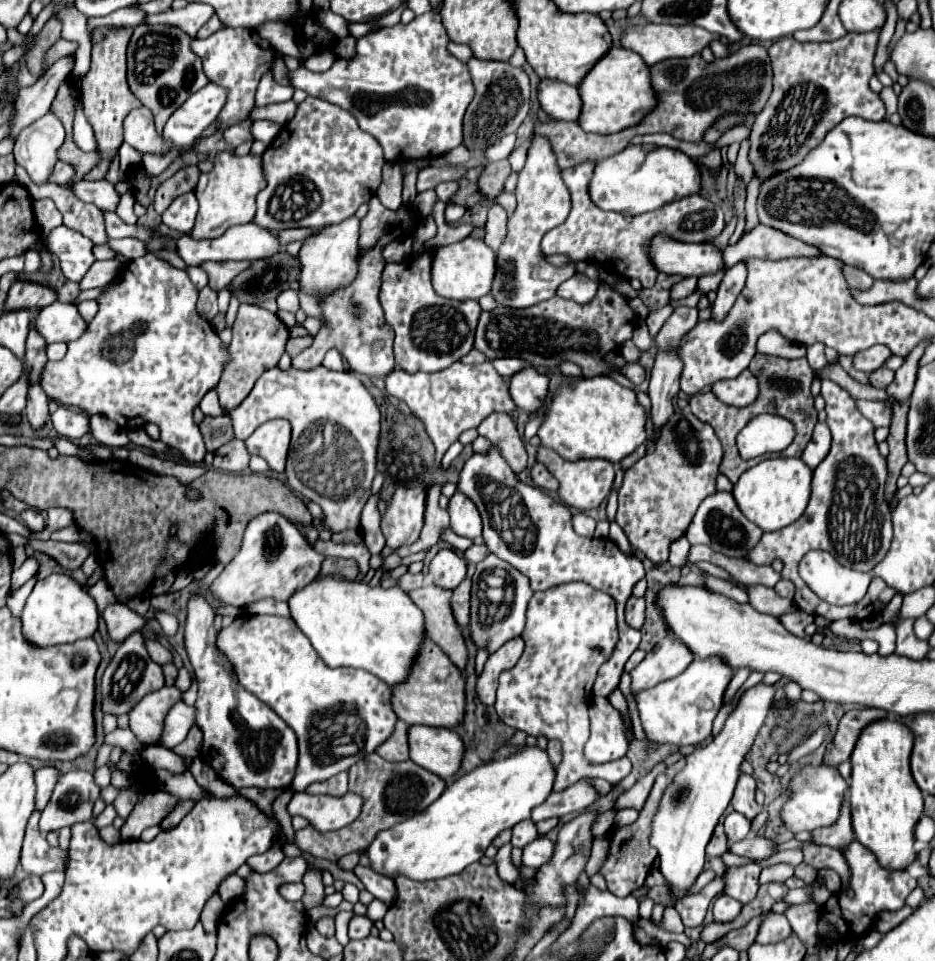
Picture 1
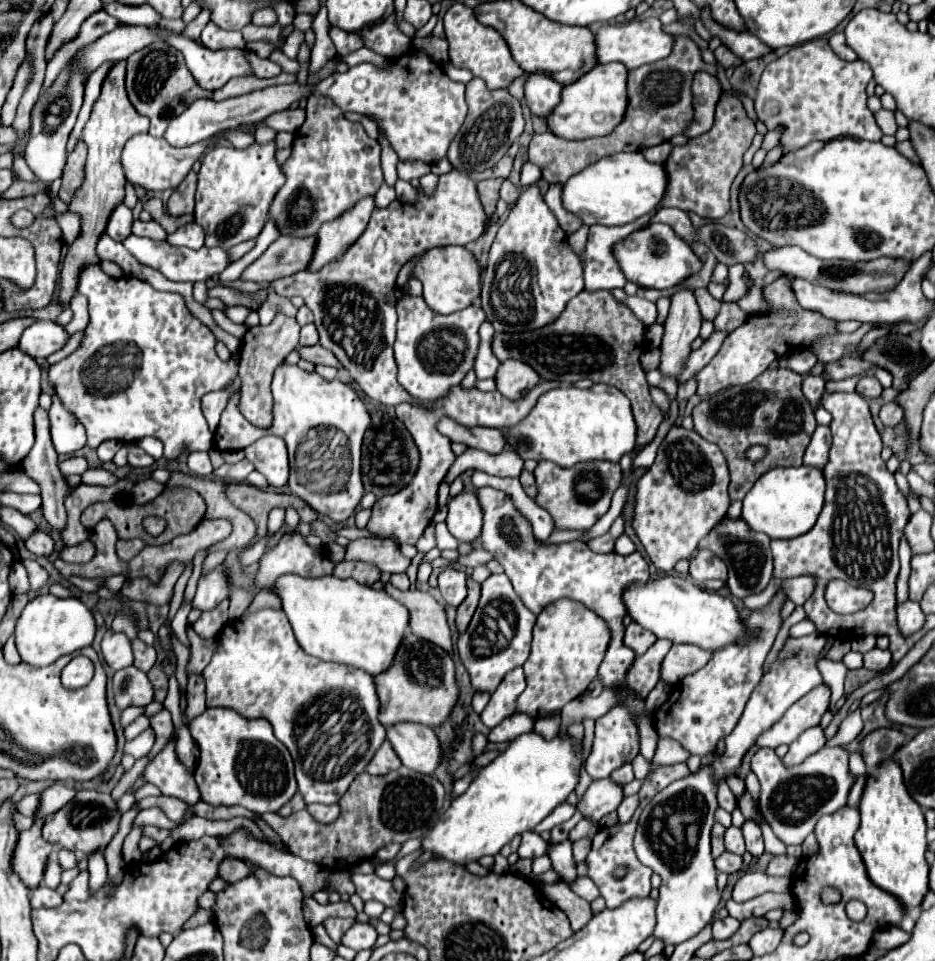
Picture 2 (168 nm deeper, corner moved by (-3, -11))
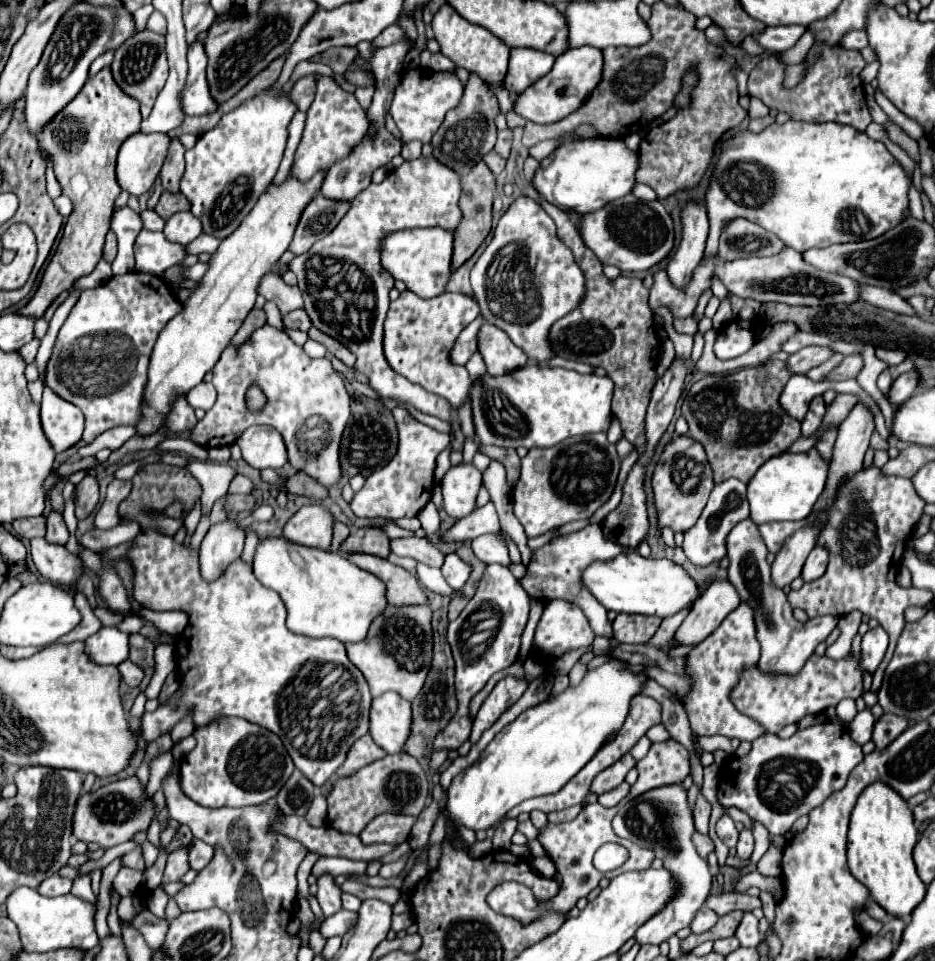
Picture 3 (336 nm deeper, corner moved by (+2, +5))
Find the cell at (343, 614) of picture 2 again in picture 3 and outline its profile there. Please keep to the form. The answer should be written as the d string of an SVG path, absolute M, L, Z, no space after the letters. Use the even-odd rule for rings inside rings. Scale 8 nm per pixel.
M283 536L259 540L253 572L265 588L271 588L281 596L287 608L287 628L303 636L331 636L341 642L363 640L373 616L387 604L385 588L371 572L357 568L337 552L307 548L289 542Z

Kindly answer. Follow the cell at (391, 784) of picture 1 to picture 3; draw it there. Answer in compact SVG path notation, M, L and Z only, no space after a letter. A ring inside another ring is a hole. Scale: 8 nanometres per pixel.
M387 754L385 758L361 768L355 776L345 780L335 780L333 792L329 794L329 824L347 834L359 834L373 816L381 812L397 812L397 814L411 814L419 816L429 800L431 790L431 776L421 768L413 756Z

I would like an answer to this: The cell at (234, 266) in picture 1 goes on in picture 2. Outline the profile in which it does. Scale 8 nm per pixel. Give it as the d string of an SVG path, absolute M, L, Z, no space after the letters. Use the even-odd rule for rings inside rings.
M280 236L276 242L268 246L268 250L252 262L240 276L242 282L272 282L276 278L294 274L304 270L310 262L310 252L314 246L314 238L310 240L290 240L288 236Z

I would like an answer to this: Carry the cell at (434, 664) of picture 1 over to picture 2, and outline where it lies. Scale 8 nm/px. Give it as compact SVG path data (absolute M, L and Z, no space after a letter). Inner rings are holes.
M410 632L406 634L406 640L398 650L392 668L382 672L382 676L374 678L374 682L382 704L378 720L384 726L394 726L400 722L416 722L436 728L444 724L444 720L450 716L460 692L454 678L454 662L450 654L426 640L418 640Z

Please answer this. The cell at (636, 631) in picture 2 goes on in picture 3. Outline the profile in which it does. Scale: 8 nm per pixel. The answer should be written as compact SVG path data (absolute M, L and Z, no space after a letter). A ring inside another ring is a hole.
M617 614L613 620L613 638L625 644L647 644L663 618L643 614Z

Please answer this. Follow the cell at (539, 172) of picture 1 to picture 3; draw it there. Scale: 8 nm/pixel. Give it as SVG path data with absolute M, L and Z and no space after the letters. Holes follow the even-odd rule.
M519 196L509 206L509 210L501 216L491 244L487 246L487 250L481 254L481 258L471 270L471 286L473 286L475 300L481 308L483 320L507 332L509 338L519 348L523 348L523 352L531 360L539 364L553 358L553 348L549 342L551 326L559 318L575 310L585 296L585 276L577 266L577 262L573 260L573 254L565 248L565 244L561 244L561 240L557 240L555 224L547 216L547 212L527 196Z

